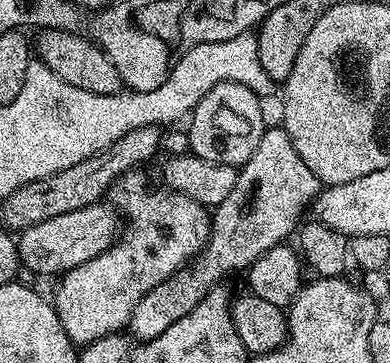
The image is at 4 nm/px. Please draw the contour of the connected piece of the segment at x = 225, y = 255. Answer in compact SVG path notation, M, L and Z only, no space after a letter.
M269 126L261 141L255 146L254 153L250 154L249 159L237 170L234 189L230 189L226 201L219 203L211 212L206 246L186 266L175 271L170 277L166 277L166 281L162 281L162 285L154 285L154 289L146 292L142 301L138 301L138 305L134 305L134 313L127 325L131 338L149 340L166 333L166 329L170 329L170 325L174 325L174 321L182 321L182 317L186 317L186 313L190 313L190 309L197 307L205 296L212 292L212 288L224 280L222 278L226 275L230 275L234 271L241 270L240 272L243 272L251 267L254 261L258 261L258 257L262 257L262 253L281 246L285 241L288 241L291 235L293 238L294 232L301 226L302 220L305 218L305 216L303 217L304 210L307 207L309 210L313 206L316 196L320 194L321 190L322 184L319 177L310 173L310 165L306 165L306 161L302 161L302 157L298 157L298 149L294 149L283 126Z

